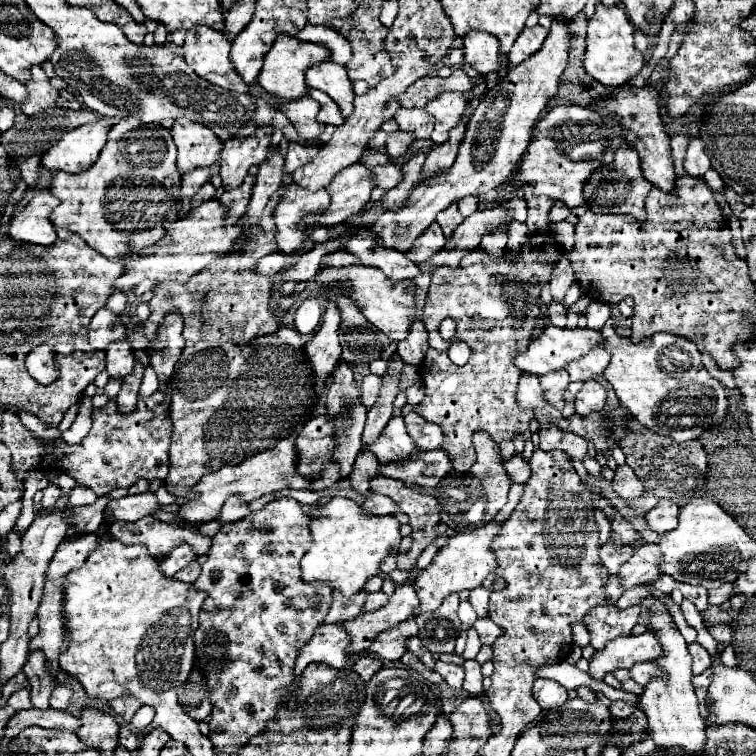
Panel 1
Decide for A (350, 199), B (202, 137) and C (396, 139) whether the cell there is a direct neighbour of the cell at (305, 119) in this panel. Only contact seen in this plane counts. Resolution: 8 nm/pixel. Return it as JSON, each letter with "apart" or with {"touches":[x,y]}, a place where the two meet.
{"A":"apart","B":"apart","C":"apart"}

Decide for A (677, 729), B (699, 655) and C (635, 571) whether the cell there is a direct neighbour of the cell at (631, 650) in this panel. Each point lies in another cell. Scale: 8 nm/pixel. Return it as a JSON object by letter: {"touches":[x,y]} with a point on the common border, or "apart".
{"A":{"touches":[658,643]},"B":"apart","C":"apart"}

